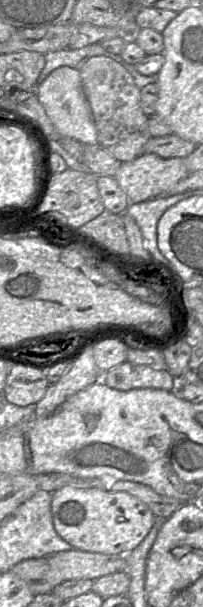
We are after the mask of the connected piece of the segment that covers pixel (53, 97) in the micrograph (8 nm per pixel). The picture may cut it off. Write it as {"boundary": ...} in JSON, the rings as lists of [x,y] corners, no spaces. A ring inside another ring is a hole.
{"boundary":[[[62,66],[52,71],[39,86],[38,98],[60,137],[69,137],[84,145],[98,144],[92,111],[77,69]]]}

